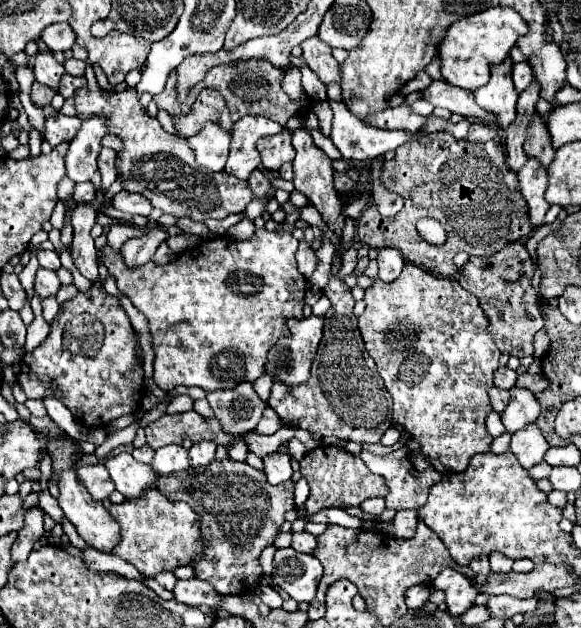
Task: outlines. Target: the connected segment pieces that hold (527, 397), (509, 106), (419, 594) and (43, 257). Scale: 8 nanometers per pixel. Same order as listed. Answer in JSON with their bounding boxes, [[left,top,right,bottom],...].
[[501,387,541,433],[475,57,519,129],[405,585,429,609],[37,251,61,271]]

